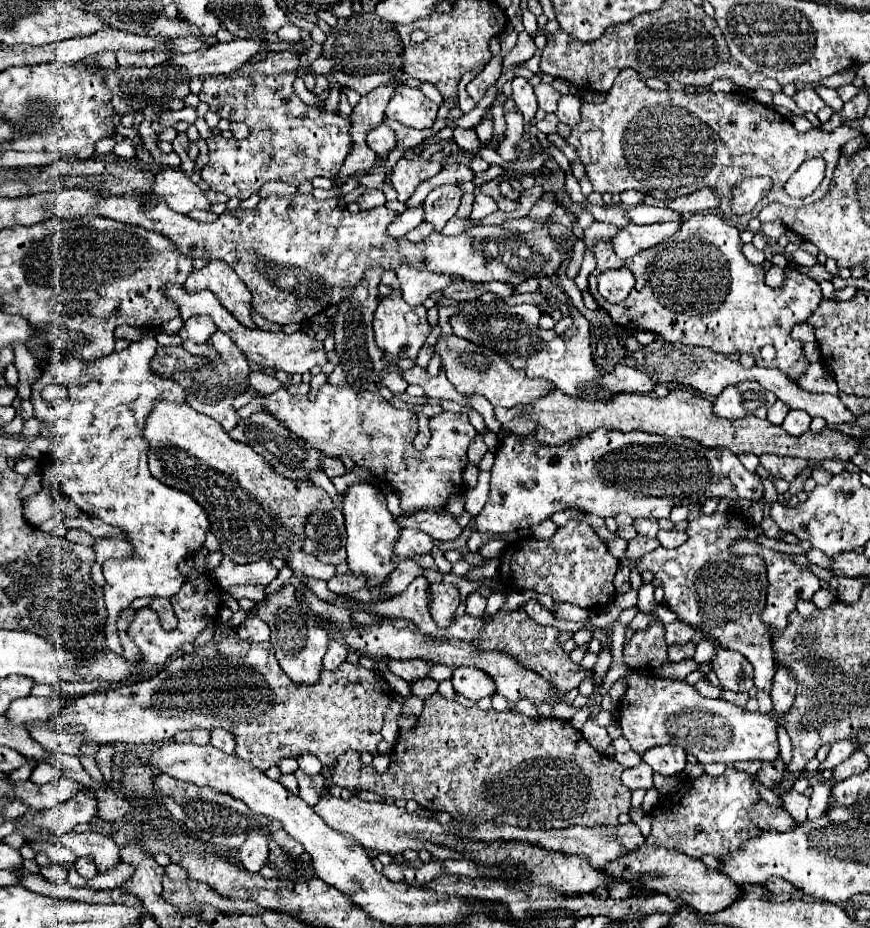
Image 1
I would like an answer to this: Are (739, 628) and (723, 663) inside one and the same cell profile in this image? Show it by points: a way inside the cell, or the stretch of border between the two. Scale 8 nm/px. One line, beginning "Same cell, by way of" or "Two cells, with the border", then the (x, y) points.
Two cells, with the border (718, 647), (731, 649), (731, 651), (739, 652), (741, 653), (741, 655), (744, 655), (751, 662), (751, 665), (753, 665), (754, 667), (754, 685)

